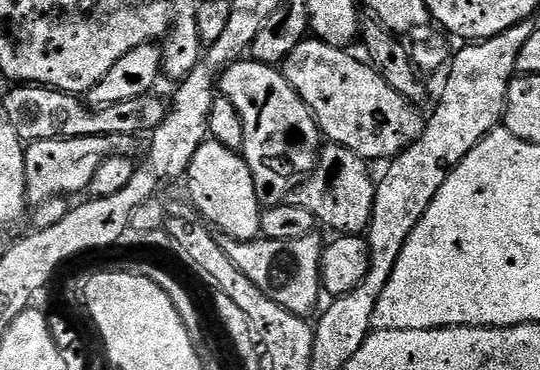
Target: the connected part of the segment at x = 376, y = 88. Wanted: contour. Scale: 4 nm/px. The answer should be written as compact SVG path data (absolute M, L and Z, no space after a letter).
M304 40L280 63L280 69L288 84L292 84L292 88L300 96L300 100L308 104L308 108L318 121L321 137L327 143L348 148L357 158L367 163L375 164L374 162L382 161L385 163L395 158L401 150L408 149L422 135L422 130L426 127L426 118L417 110L418 106L413 101L394 91L374 66L365 61L357 62L345 53L347 53L345 49L331 46L327 42Z

